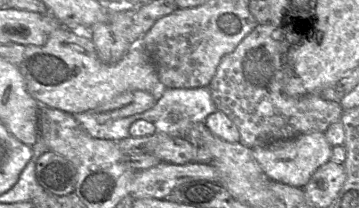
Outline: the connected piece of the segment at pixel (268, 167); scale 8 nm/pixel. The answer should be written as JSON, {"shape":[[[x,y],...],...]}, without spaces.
{"shape":[[[311,133],[254,147],[252,151],[259,165],[272,181],[303,188],[316,170],[330,161],[332,146],[326,140],[325,133]]]}

